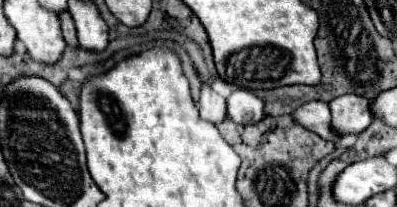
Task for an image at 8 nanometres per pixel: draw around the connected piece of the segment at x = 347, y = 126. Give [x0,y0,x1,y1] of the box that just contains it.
[329,94,373,134]

